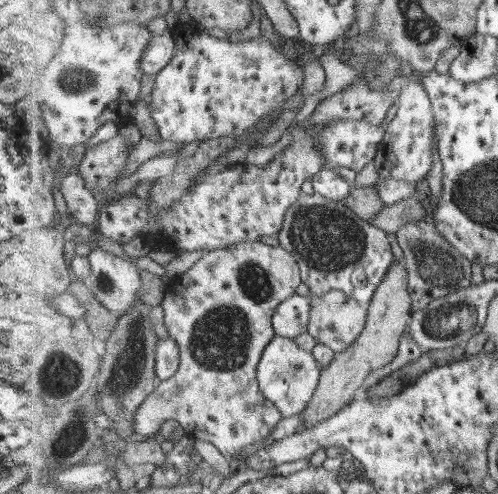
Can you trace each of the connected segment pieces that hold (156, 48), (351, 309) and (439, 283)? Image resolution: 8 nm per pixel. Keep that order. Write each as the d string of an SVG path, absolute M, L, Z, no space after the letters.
M167 30L162 35L153 36L141 60L141 69L147 75L156 76L171 62L171 58L175 56L175 50L177 50L177 43L173 39L171 30Z
M329 291L323 296L313 296L311 299L311 319L309 319L308 333L317 343L326 344L335 353L349 349L366 327L368 309L355 298L347 298L347 294L339 291Z
M411 222L395 233L396 240L404 252L404 261L409 272L408 291L412 296L412 312L422 311L436 298L452 292L452 289L471 284L470 261L449 239L441 235L434 222Z

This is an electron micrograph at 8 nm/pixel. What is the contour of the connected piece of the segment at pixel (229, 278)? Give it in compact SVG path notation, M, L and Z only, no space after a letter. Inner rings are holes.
M244 241L239 244L233 244L233 246L227 246L219 248L219 250L213 250L211 252L205 252L202 257L182 276L180 276L177 284L171 284L165 298L160 306L164 309L164 325L171 338L175 339L180 345L180 368L173 375L173 377L158 382L157 388L149 397L143 401L143 404L137 409L135 414L135 420L133 420L133 433L137 438L148 438L151 435L159 432L161 426L167 422L167 420L176 419L176 421L191 433L191 439L198 438L199 440L207 440L212 443L225 457L231 454L236 454L238 451L243 450L245 446L249 444L255 444L255 442L268 441L271 432L275 430L276 426L282 420L281 411L277 408L277 404L273 400L269 400L269 397L265 396L265 393L261 392L261 383L257 379L257 369L261 365L262 356L264 355L265 348L276 337L276 329L273 326L274 315L277 308L285 300L291 298L297 292L299 284L301 284L301 269L300 264L297 262L296 257L292 255L286 248L283 248L281 244L277 246L269 246L260 241Z

